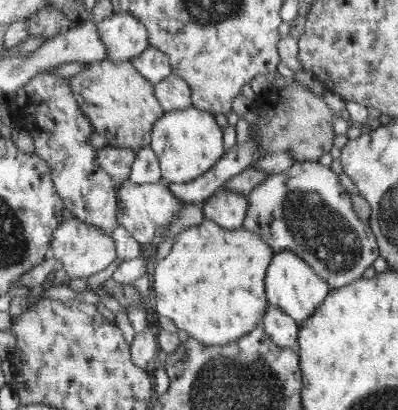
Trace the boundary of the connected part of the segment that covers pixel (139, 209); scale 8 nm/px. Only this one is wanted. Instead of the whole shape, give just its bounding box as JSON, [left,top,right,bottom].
[117,180,189,247]

